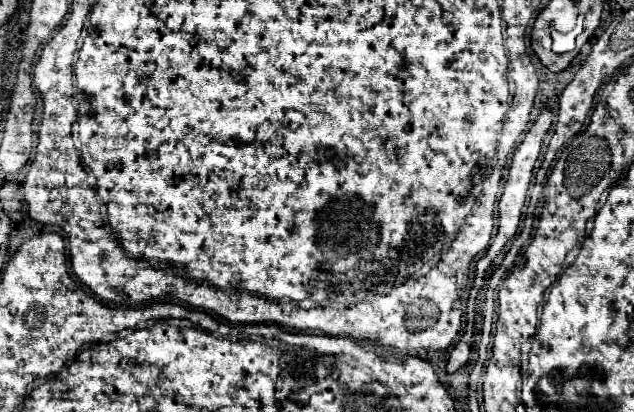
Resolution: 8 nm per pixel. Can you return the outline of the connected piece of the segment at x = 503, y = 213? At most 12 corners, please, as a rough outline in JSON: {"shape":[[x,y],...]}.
{"shape":[[542,109],[518,145],[498,203],[496,241],[520,225],[526,191],[552,111]]}

